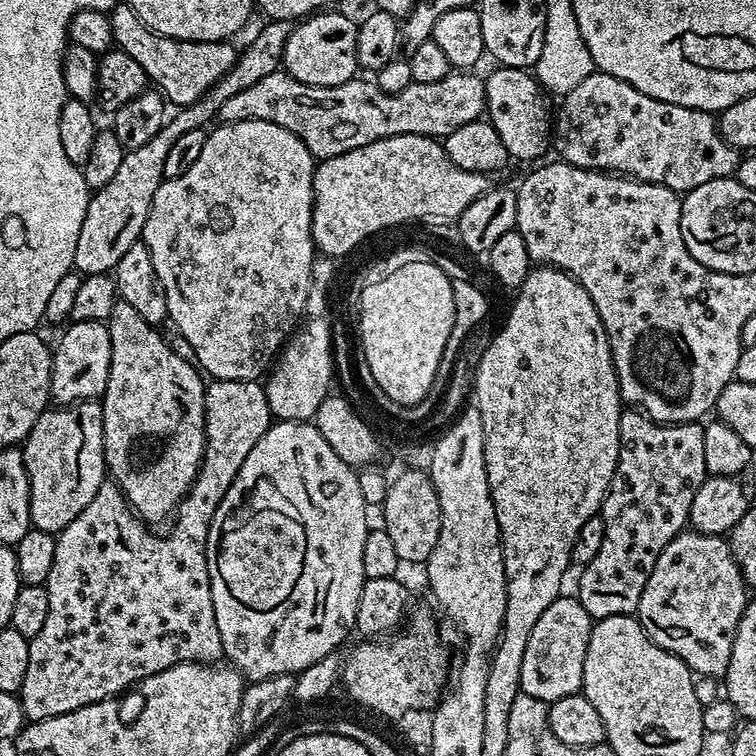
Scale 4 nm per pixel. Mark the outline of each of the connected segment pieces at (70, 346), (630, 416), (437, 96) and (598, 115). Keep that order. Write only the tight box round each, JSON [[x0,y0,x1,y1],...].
[[52,320,110,406],[578,410,706,621],[219,70,485,158],[554,70,742,194]]

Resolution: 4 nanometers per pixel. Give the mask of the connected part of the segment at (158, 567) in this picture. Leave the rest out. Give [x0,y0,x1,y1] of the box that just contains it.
[18,379,274,721]

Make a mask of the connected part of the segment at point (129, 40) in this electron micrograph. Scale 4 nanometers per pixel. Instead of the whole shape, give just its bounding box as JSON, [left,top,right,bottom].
[110,2,238,106]

